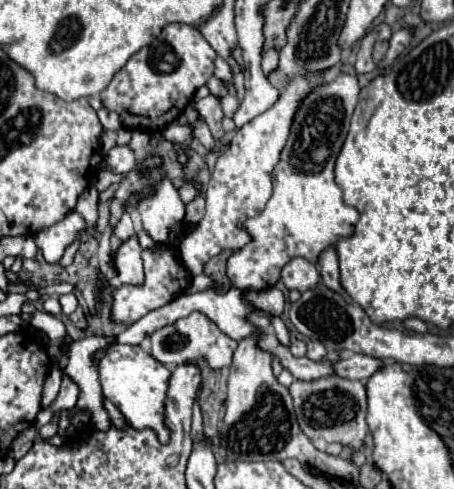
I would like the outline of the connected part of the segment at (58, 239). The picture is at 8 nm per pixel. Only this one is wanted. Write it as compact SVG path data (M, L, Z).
M71 211L63 221L59 221L59 225L51 225L51 229L39 231L33 241L49 263L57 263L63 257L65 249L75 241L75 235L83 231L95 235L95 227L89 227L77 211Z

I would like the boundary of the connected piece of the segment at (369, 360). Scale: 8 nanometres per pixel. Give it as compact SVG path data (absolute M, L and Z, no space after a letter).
M349 355L333 365L333 373L345 379L369 379L383 363L369 355Z

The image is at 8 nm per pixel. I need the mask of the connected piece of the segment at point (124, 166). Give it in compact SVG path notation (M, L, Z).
M123 145L107 151L105 163L113 173L129 173L135 167L135 157L133 157L133 151L127 145Z

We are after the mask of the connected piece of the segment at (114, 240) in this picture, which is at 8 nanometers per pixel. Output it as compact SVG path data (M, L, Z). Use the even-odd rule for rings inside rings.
M131 207L123 213L123 219L119 221L119 225L115 227L115 231L113 231L113 235L111 235L111 253L117 251L117 247L119 247L123 241L127 241L129 237L135 235L133 223L131 223L131 219L129 219L129 211L131 211Z

